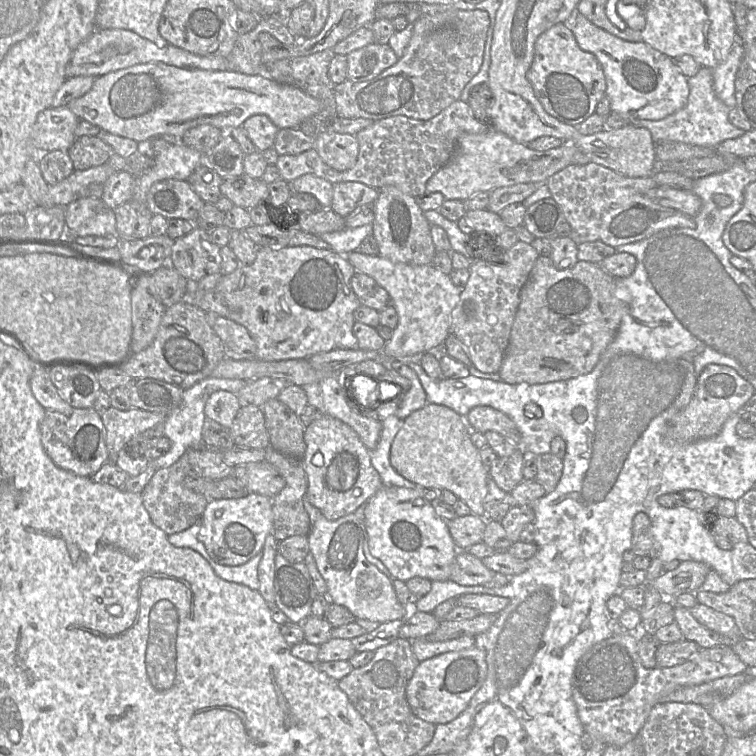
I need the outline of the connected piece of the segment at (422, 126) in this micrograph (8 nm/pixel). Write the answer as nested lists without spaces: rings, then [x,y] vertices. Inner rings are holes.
[[[459,99],[429,120],[419,120],[397,115],[374,121],[355,135],[359,143],[358,158],[355,166],[347,171],[337,171],[329,167],[314,148],[297,155],[279,155],[275,165],[279,170],[280,178],[289,183],[304,174],[313,174],[332,184],[360,182],[375,189],[394,186],[403,193],[418,198],[426,194],[427,181],[452,158],[460,136],[480,134],[487,131],[488,128],[488,123],[483,123],[476,119],[469,105]]]

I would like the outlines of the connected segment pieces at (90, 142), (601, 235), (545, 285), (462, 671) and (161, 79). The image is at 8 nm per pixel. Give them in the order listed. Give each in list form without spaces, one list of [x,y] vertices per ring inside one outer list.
[[[98,136],[76,138],[67,151],[73,162],[74,170],[86,170],[103,165],[115,153],[112,147]]]
[[[590,162],[568,165],[549,177],[547,185],[570,224],[570,238],[577,245],[601,241],[616,248],[641,241],[664,229],[694,227],[694,217],[663,207],[647,197],[647,191],[658,187],[653,177],[630,178]]]
[[[539,255],[529,274],[528,280],[524,284],[520,292],[520,303],[515,315],[514,323],[512,325],[508,347],[506,349],[501,367],[498,372],[501,380],[509,384],[543,384],[568,380],[580,375],[588,374],[593,370],[593,368],[599,361],[602,353],[615,338],[622,317],[627,311],[628,305],[615,296],[615,278],[607,274],[599,266],[599,264],[578,260],[573,267],[558,270],[554,266],[553,261],[550,257]]]
[[[474,646],[461,651],[440,654],[424,660],[416,667],[406,687],[406,698],[413,713],[435,725],[458,717],[468,706],[487,676],[486,651]]]
[[[163,62],[137,64],[98,76],[85,95],[74,99],[66,106],[80,120],[86,120],[100,129],[133,139],[138,143],[159,135],[182,137],[187,130],[202,124],[229,131],[241,127],[246,119],[257,114],[267,116],[278,129],[297,128],[321,110],[318,99],[295,86],[276,82],[265,73],[247,75],[231,70],[188,69]]]

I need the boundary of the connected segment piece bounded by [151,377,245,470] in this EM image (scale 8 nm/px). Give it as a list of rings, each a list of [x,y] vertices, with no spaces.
[[[208,377],[200,382],[197,382],[192,387],[183,390],[182,402],[180,406],[170,412],[164,422],[164,436],[171,441],[171,447],[166,454],[151,461],[153,466],[157,470],[170,467],[188,450],[193,448],[205,448],[203,446],[202,430],[206,420],[204,409],[208,398],[212,393],[221,390],[231,392],[237,396],[244,384],[245,380],[242,379]]]

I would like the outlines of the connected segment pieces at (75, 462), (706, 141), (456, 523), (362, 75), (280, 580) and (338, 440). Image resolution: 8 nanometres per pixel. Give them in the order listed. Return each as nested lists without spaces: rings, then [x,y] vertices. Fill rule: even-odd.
[[[93,408],[74,409],[71,415],[45,410],[40,424],[41,442],[54,464],[78,476],[91,477],[109,461],[106,430],[101,416]]]
[[[700,67],[694,76],[687,79],[689,96],[683,108],[659,120],[632,119],[631,125],[647,128],[655,143],[673,141],[708,148],[716,148],[723,141],[738,138],[745,133],[729,121],[730,108],[716,96],[713,88],[712,69]]]
[[[471,513],[447,522],[451,537],[459,550],[468,550],[482,542],[487,525],[485,518]]]
[[[370,43],[347,56],[347,79],[354,82],[370,80],[393,66],[398,57],[389,44]]]
[[[279,552],[275,556],[274,596],[276,606],[292,623],[302,624],[311,614],[318,592],[304,564],[293,563]]]
[[[320,414],[304,430],[306,450],[302,459],[307,477],[305,498],[316,507],[327,520],[335,521],[364,505],[384,484],[371,464],[370,451],[358,434],[347,424],[334,417]]]

